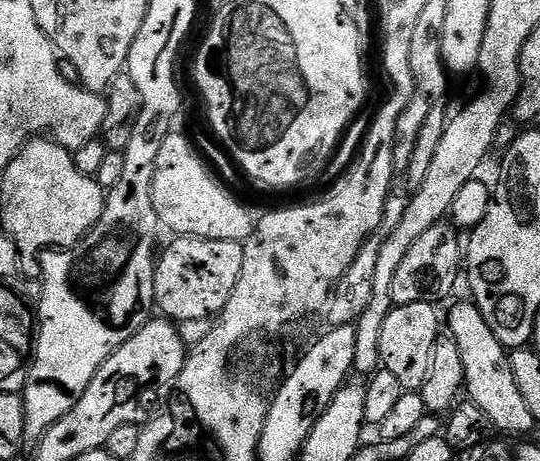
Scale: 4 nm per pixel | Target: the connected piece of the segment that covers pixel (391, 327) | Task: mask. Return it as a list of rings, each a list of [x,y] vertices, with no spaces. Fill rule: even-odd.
[[[427,302],[399,304],[387,314],[383,334],[379,334],[379,354],[384,371],[399,378],[399,386],[406,392],[420,392],[431,370],[431,350],[443,332],[443,320],[437,317],[438,309]]]

